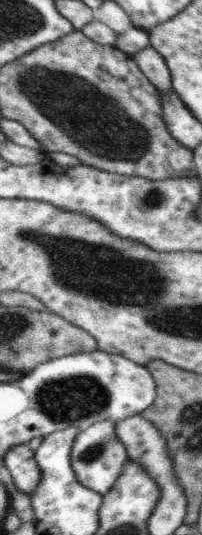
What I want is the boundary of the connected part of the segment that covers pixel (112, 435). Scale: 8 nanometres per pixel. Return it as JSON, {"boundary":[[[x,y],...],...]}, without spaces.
{"boundary":[[[103,421],[79,431],[71,449],[71,466],[78,483],[105,496],[117,484],[121,473],[125,471],[129,454],[125,445],[116,435],[116,423]]]}

